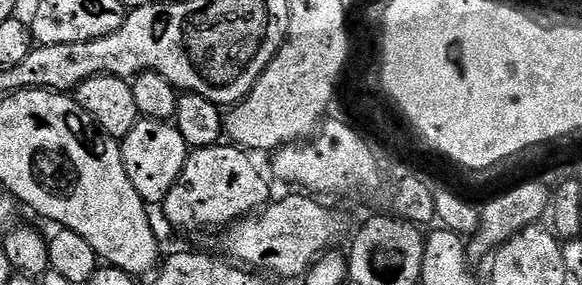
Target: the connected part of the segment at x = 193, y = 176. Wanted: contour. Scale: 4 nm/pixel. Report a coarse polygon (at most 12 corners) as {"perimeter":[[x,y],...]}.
{"perimeter":[[193,148],[162,211],[224,228],[269,203],[245,149]]}

